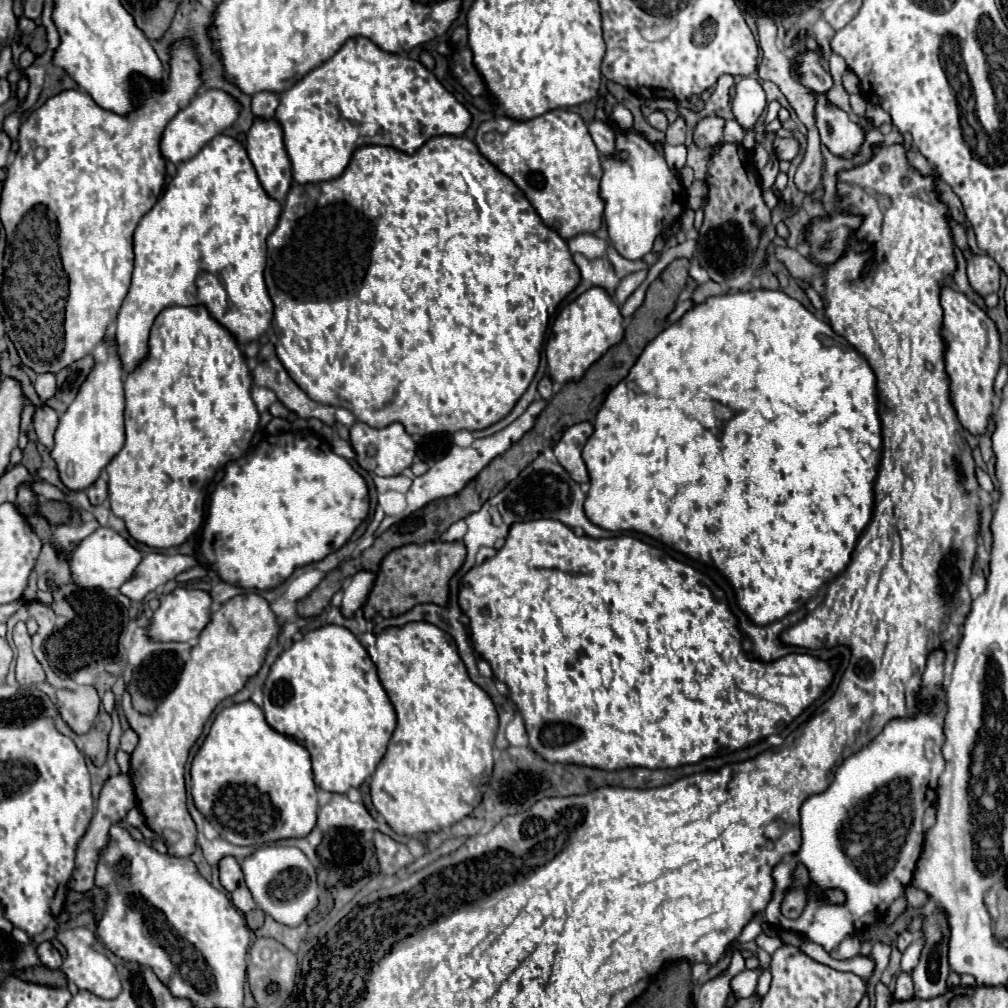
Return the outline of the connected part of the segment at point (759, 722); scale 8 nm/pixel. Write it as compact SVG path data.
M530 520L512 524L506 542L496 556L484 560L480 566L474 566L462 576L458 586L458 604L470 620L470 638L474 650L490 664L494 678L508 686L510 700L524 718L530 748L552 764L580 764L600 770L636 766L652 770L668 769L680 764L696 764L702 758L714 756L722 750L740 750L770 734L780 734L804 708L822 696L834 674L834 662L822 662L808 654L790 654L768 664L750 660L742 652L740 632L728 602L716 600L712 590L704 584L704 576L692 566L678 562L660 548L654 548L632 536L576 536L558 520Z

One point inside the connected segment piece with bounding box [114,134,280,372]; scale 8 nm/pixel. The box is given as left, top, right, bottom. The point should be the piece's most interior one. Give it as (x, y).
(204, 243)

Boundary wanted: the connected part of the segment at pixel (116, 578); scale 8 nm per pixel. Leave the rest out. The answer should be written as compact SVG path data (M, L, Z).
M98 528L90 536L86 536L70 558L70 572L72 572L72 584L80 588L120 588L126 580L130 580L134 568L140 564L140 552L130 546L118 532L112 528Z

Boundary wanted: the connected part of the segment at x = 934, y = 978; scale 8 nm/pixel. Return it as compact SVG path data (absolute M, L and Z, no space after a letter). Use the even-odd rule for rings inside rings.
M938 908L926 916L922 926L926 936L926 946L920 956L920 964L912 970L914 980L914 998L930 1000L946 992L948 978L948 924L944 912Z

